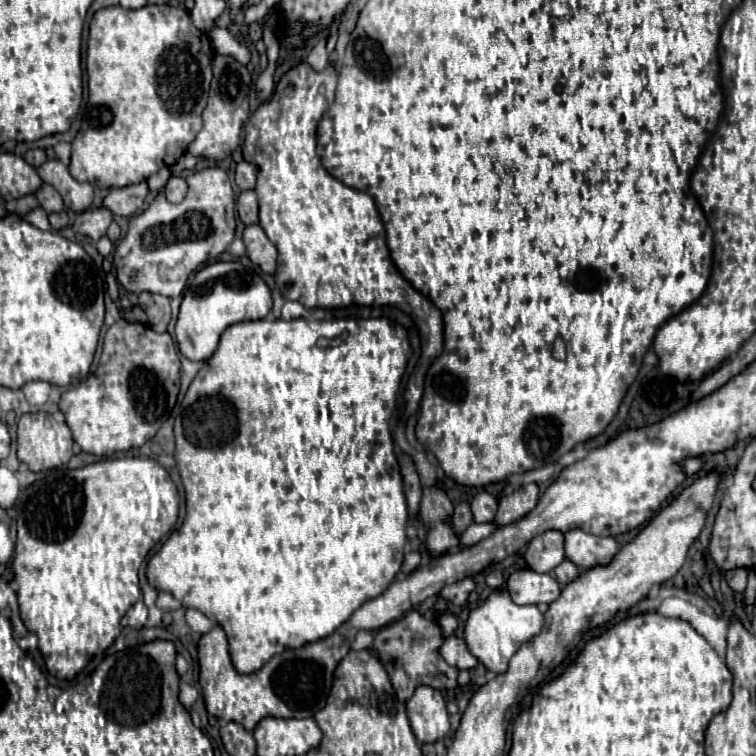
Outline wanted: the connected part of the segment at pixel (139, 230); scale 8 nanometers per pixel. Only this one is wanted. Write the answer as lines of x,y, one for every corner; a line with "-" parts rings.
202,168
190,174
186,182
188,194
180,204
170,204
164,194
158,194
142,214
130,218
126,236
116,244
116,278
128,292
140,294
146,290
176,298
196,268
214,260
230,246
236,214
228,174
222,168

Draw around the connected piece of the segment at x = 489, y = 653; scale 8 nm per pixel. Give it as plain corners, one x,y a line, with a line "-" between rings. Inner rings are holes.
506,588
494,590
482,606
470,612
466,626
464,626
464,640
468,644
468,650
492,672
506,672
510,658
516,654
516,650
530,642
534,636
540,634
544,624
544,616
538,610
536,604
524,604
518,606
512,602
510,592

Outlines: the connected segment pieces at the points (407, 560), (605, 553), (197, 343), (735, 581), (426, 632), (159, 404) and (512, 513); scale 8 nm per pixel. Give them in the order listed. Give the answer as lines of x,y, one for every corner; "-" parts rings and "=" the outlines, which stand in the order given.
411,552
405,554
403,564
401,567
401,572
403,574
409,574
414,571
420,564
421,555
418,552
=
570,530
566,536
566,558
582,572
594,566
606,566
618,552
618,542
612,536
594,536
582,530
=
240,262
208,264
204,270
196,272
190,288
182,298
180,314
176,320
178,348
188,360
208,360
218,346
220,334
228,326
244,320
262,320
270,310
270,290
254,270
242,266
=
734,568
734,570
726,570
726,572
724,572
724,578
726,578
728,586
730,586
734,592
742,592
742,590
746,588
748,574
750,574
748,568
=
414,610
408,612
404,618
400,618
398,622
384,626
374,636
372,650
380,658
380,662
384,664
386,672
390,674
392,686
394,686
396,696
398,696
400,702
408,702
412,698
412,692
420,684
436,688
436,690
456,688
458,670
452,668
452,666
448,666
444,662
444,658
440,656
440,644
442,642
444,642
442,630
434,622
426,620
424,616
420,616
=
120,318
116,324
108,328
104,336
104,348
96,372
92,372
76,388
64,390
58,408
64,414
66,424
74,434
74,442
84,452
90,452
94,456
110,456
114,452
140,448
146,440
150,440
162,426
168,412
172,412
178,388
180,388
180,360
176,344
170,338
170,334
168,332
158,334
150,330
146,324
128,322
=
526,484
520,490
516,490
514,494
500,498
494,524
496,526
512,524
512,522
520,520
522,516
526,516
536,504
538,504
538,486

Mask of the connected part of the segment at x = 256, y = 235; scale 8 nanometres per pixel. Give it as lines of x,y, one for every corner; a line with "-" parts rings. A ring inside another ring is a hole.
258,224
246,226
244,230
244,244
248,258
262,268
266,274
274,274
276,270
276,246
268,240
264,230

